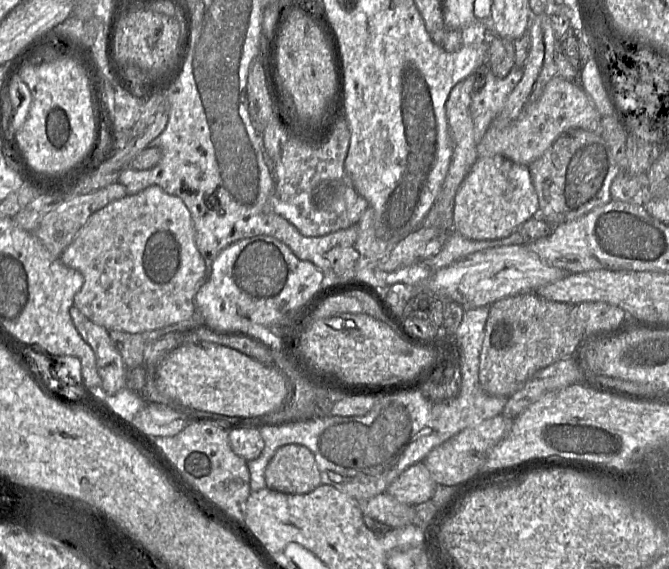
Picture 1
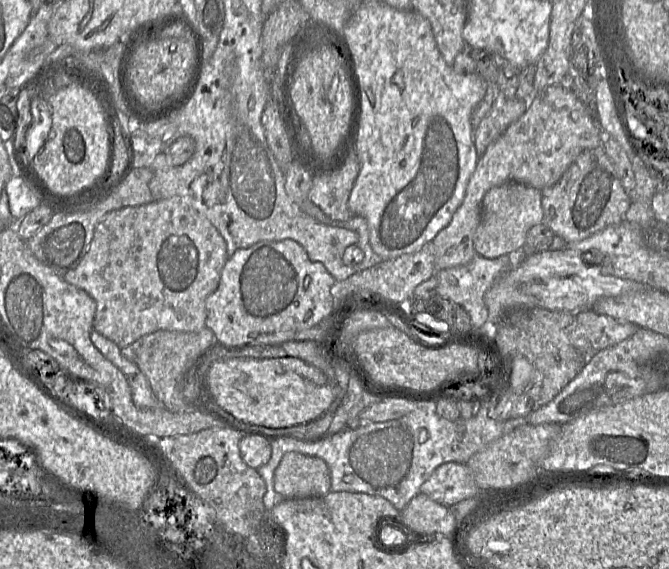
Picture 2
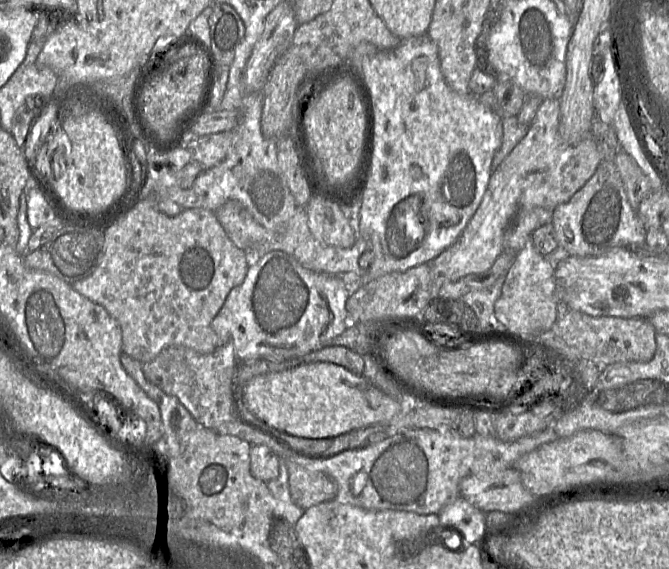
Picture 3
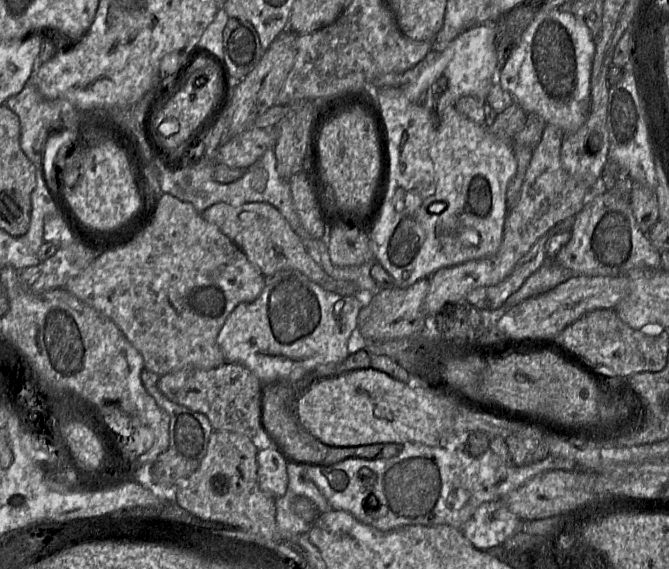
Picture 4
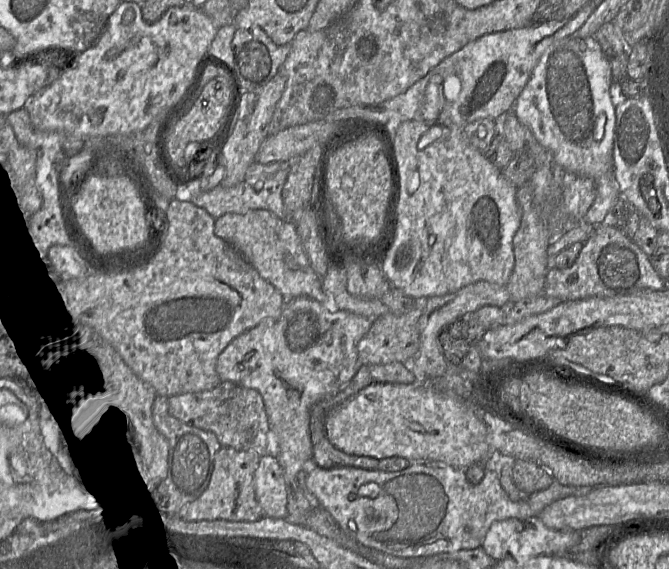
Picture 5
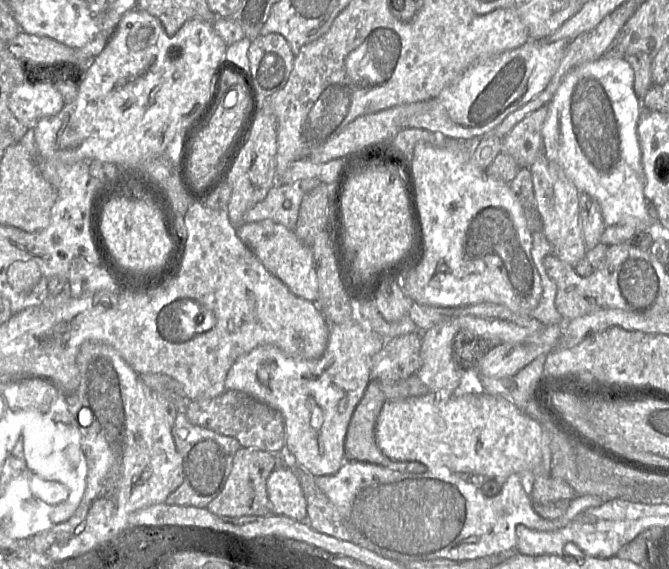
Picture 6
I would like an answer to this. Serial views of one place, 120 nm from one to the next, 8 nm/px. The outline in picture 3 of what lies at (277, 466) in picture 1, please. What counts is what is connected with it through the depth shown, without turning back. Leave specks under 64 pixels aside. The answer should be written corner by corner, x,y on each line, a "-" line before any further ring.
287,461
287,468
291,498
302,509
335,499
337,483
331,476
307,470
292,461

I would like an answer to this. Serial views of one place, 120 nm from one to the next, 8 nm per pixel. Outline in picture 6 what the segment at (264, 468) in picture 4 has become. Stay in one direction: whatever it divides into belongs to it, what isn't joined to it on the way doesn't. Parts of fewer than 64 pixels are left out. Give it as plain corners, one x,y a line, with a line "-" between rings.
279,465
274,469
266,486
274,514
306,521
307,501
298,478
288,467

